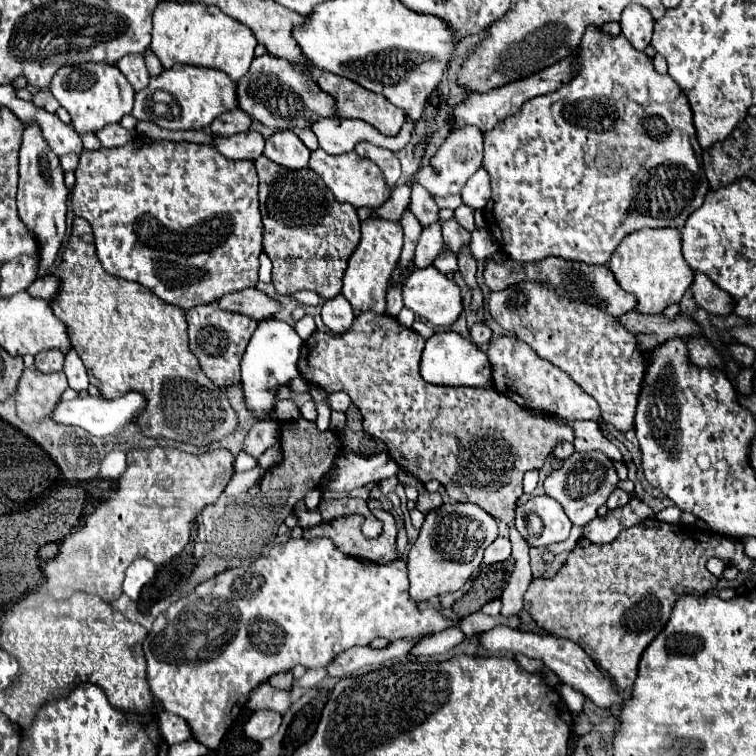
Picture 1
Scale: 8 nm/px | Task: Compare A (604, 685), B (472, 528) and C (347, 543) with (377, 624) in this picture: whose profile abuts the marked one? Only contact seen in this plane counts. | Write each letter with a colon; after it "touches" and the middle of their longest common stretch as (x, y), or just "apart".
A: touches (496, 626)
B: touches (408, 588)
C: touches (349, 554)

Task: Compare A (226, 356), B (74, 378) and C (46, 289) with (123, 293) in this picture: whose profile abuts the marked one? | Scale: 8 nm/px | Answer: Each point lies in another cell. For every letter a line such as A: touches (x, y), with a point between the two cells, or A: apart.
A: touches (197, 358)
B: touches (82, 363)
C: touches (58, 286)

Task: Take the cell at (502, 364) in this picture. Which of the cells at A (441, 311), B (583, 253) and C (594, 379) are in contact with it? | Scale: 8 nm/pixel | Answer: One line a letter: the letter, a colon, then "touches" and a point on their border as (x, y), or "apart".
A: apart
B: apart
C: touches (560, 371)

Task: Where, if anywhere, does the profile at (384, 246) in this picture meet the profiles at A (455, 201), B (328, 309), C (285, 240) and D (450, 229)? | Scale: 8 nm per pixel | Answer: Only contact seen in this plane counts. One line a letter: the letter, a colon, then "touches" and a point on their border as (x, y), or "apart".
A: apart
B: touches (347, 300)
C: touches (349, 257)
D: apart

